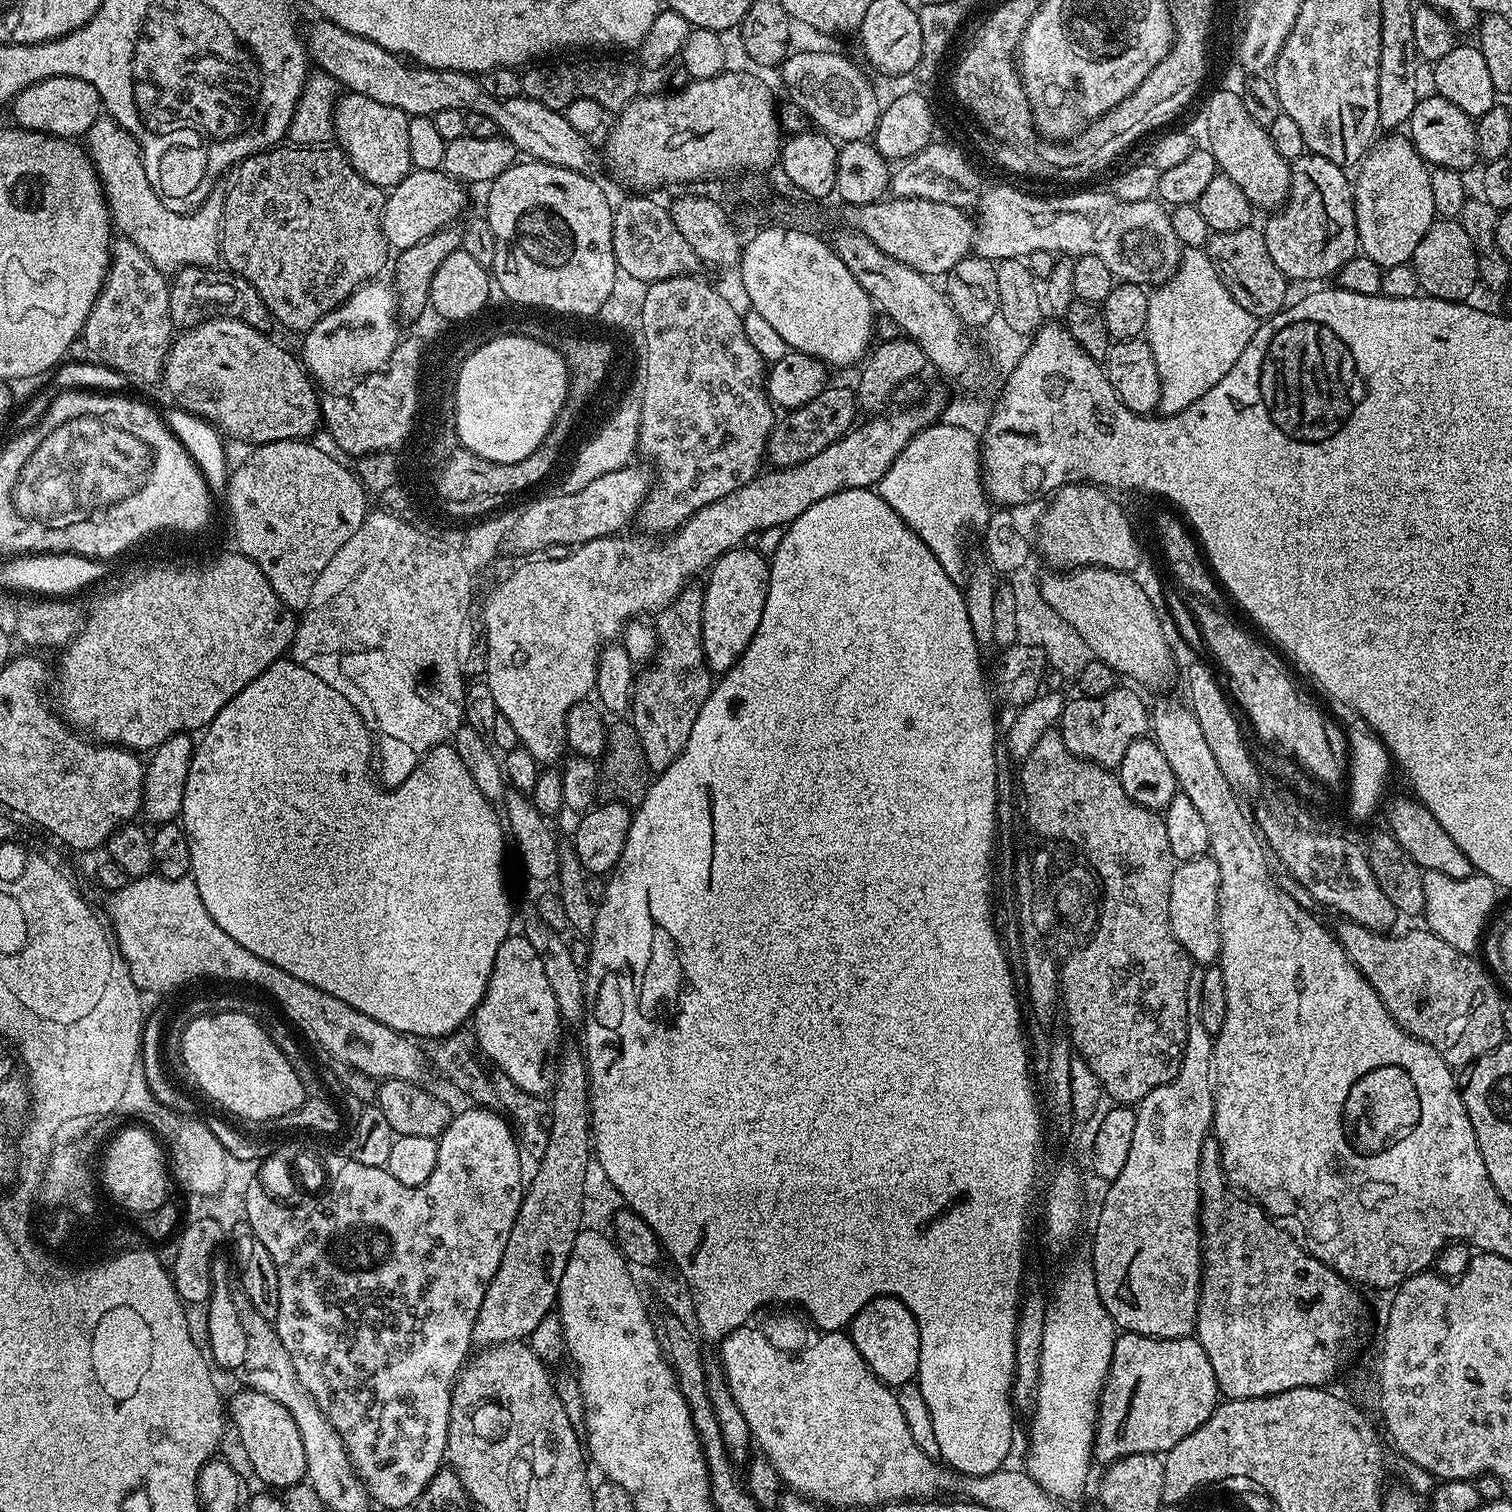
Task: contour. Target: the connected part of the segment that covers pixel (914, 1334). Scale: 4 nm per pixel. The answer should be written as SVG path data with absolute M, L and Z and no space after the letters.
M876 1295L852 1320L850 1335L854 1346L858 1346L858 1354L866 1358L866 1366L883 1384L899 1386L917 1379L921 1341L918 1322L898 1298Z

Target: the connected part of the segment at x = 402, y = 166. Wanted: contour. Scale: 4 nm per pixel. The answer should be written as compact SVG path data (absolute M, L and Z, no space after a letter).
M357 92L341 95L336 104L334 126L335 143L348 155L348 160L366 182L385 190L396 188L413 171L410 162L410 146L406 142L408 129L408 113L394 106L386 106L382 102L374 102L374 98L366 98Z

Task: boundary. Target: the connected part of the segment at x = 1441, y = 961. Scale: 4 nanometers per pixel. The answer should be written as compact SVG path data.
M1344 920L1334 928L1334 935L1348 957L1356 964L1357 970L1364 975L1366 982L1374 986L1378 998L1382 998L1386 1010L1392 1015L1394 1022L1398 1022L1400 1029L1438 1050L1440 1057L1453 1069L1459 1070L1463 1064L1471 1066L1480 1057L1505 1043L1505 1001L1500 1001L1500 992L1496 989L1497 981L1475 955L1454 950L1450 942L1442 942L1442 938L1427 930L1392 936L1396 934L1372 932L1352 920Z

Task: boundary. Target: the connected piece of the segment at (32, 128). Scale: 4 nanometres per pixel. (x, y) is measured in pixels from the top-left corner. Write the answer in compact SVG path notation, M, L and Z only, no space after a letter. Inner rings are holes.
M55 76L46 78L34 86L26 86L10 105L10 113L15 127L24 128L28 132L44 132L47 136L63 136L65 138L87 137L90 126L102 115L100 95L90 82L82 78Z

